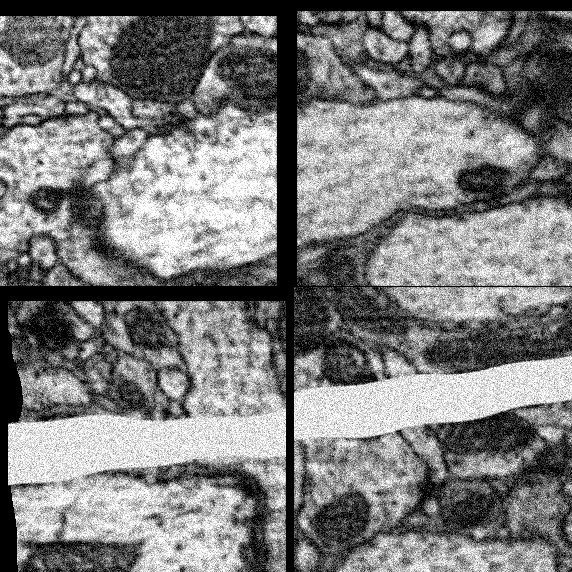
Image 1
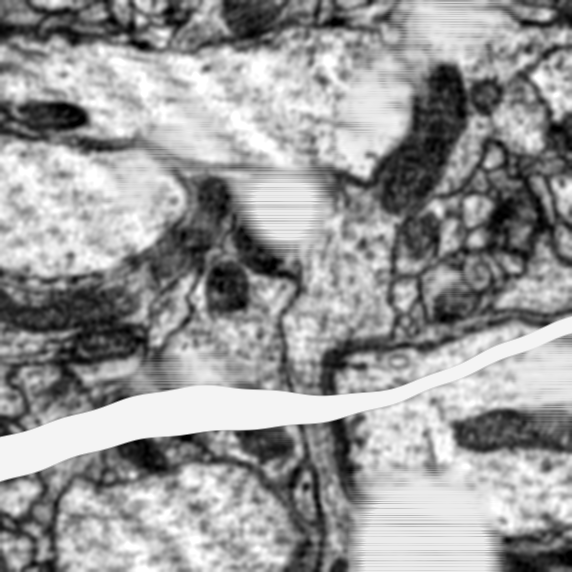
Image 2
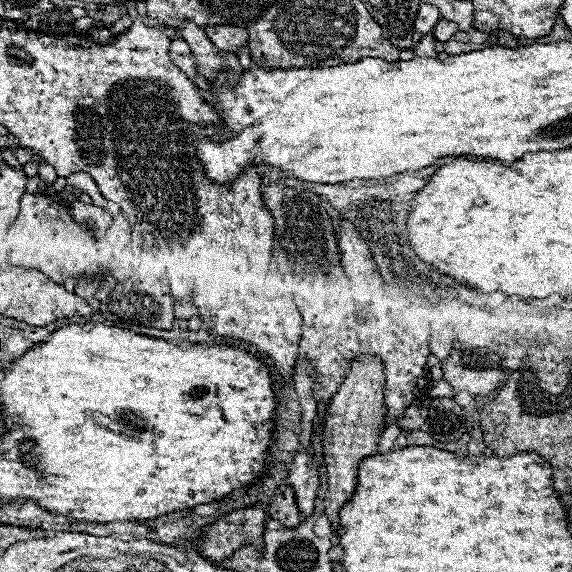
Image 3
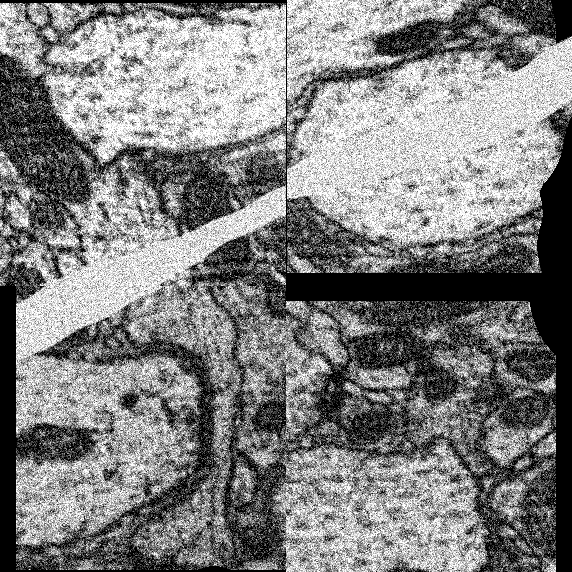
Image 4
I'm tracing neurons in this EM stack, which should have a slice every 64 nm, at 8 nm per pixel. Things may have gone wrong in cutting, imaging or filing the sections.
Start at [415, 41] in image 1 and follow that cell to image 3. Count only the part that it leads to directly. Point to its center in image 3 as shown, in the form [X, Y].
[445, 30]

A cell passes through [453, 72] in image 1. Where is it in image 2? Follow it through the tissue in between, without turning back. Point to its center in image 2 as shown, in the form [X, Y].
[94, 13]

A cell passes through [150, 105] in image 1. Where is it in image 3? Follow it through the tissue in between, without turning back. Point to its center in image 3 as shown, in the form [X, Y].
[230, 38]

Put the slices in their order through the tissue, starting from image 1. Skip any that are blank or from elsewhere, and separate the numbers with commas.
1, 2, 4, 3

